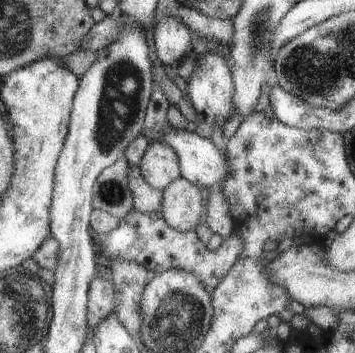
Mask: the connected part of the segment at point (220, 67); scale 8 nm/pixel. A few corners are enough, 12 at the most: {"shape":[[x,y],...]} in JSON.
{"shape":[[206,51],[187,94],[198,113],[229,121],[236,113],[232,68]]}

